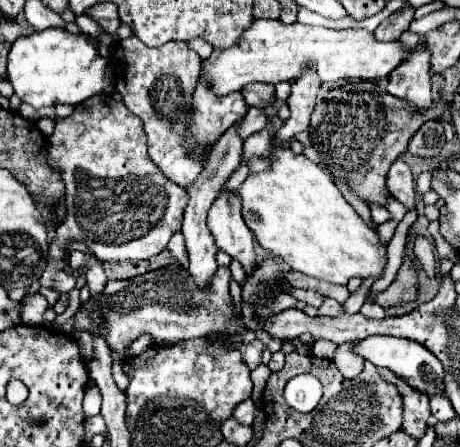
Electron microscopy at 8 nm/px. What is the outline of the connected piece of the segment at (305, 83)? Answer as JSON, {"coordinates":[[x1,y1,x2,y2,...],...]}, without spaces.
{"coordinates":[[305,69,305,77,299,77,291,87,291,95,287,99,287,105,291,109,291,117,285,121,285,125,279,129,275,135,277,145,289,143,295,133,305,131,309,127,309,117,315,109,315,99,317,99,317,89,321,81,313,69]]}

